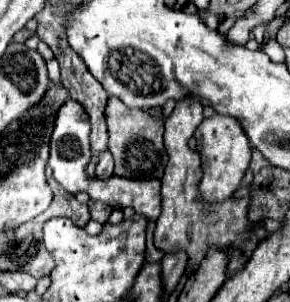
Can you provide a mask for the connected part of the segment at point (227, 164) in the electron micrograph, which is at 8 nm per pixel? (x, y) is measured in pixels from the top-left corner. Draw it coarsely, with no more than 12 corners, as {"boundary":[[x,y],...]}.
{"boundary":[[232,116],[196,128],[202,156],[200,200],[216,204],[238,190],[250,142]]}

